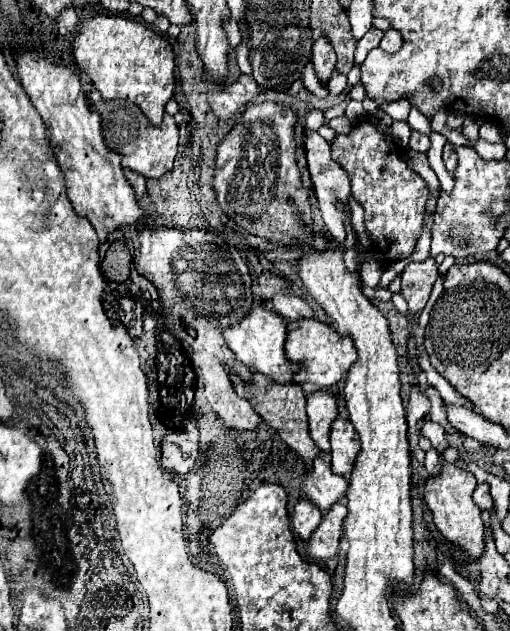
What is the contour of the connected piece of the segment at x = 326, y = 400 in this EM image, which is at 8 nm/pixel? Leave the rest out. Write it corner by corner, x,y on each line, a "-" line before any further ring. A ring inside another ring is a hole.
326,390
308,394
310,436
322,452
330,452
330,426
338,418
338,400

